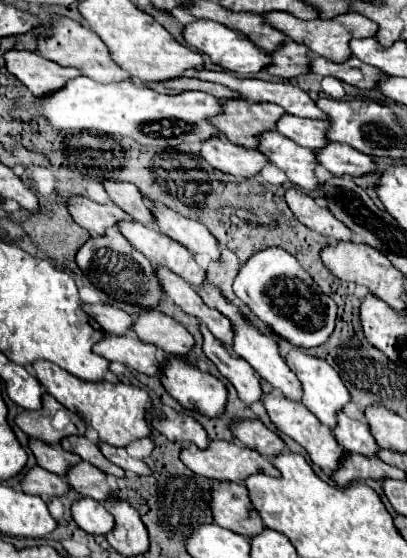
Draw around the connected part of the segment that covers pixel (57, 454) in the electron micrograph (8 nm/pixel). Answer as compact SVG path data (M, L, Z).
M31 440L29 442L35 458L37 458L37 464L49 472L55 472L57 476L61 478L67 478L67 472L73 464L77 462L83 462L81 456L77 454L71 454L71 452L65 452L61 446L53 446L53 444L45 444L41 440Z

